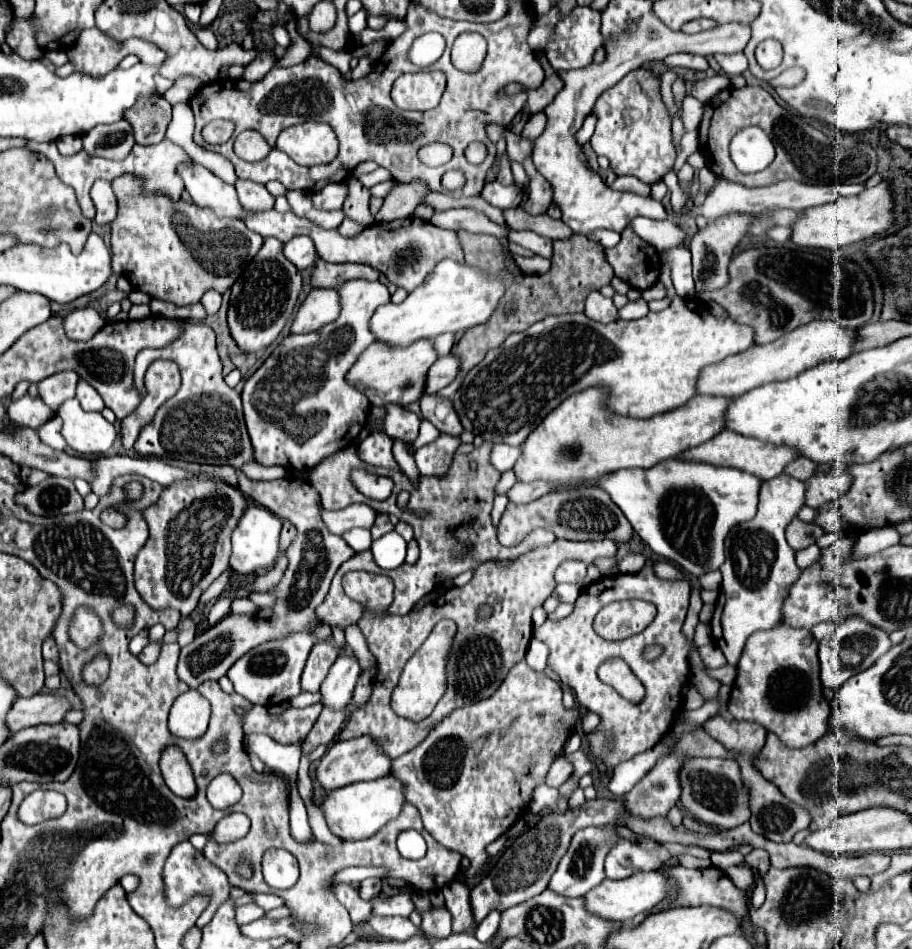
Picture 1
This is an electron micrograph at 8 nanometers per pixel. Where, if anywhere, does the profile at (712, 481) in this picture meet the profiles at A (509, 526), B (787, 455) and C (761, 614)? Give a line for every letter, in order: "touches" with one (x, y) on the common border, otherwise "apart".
A: touches (616, 505)
B: touches (721, 466)
C: touches (740, 523)

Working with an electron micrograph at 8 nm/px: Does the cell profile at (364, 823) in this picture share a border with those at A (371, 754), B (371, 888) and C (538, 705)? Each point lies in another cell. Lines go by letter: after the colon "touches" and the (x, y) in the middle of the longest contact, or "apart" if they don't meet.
A: touches (358, 781)
B: apart
C: touches (402, 786)

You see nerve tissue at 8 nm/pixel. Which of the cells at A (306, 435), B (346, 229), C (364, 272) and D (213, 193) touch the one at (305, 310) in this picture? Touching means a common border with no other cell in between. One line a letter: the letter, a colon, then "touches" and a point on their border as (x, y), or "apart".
A: touches (325, 323)
B: apart
C: touches (324, 288)
D: apart

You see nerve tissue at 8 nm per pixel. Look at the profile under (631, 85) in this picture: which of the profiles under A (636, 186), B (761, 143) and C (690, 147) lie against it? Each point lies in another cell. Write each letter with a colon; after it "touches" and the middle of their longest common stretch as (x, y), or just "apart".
A: touches (634, 177)
B: apart
C: touches (675, 159)

